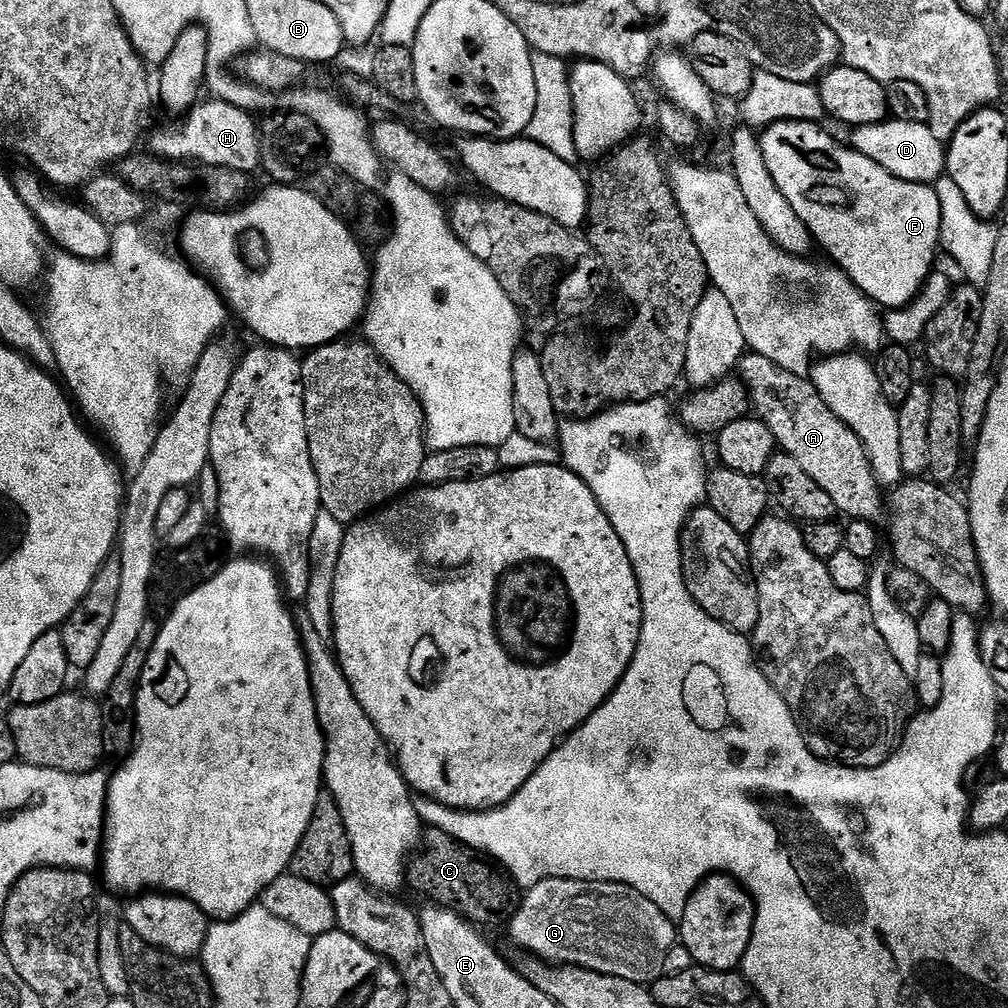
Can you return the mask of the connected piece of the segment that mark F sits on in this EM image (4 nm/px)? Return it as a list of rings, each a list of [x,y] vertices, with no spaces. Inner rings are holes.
[[[784,120],[778,121],[764,128],[759,133],[760,146],[762,154],[766,158],[766,167],[770,170],[770,178],[774,178],[774,182],[778,182],[778,190],[782,190],[782,194],[786,198],[786,202],[790,202],[790,206],[794,206],[794,214],[798,214],[798,218],[802,218],[802,222],[808,227],[813,241],[817,245],[820,244],[833,256],[835,267],[840,268],[850,277],[869,300],[875,302],[881,309],[891,310],[893,308],[901,308],[916,299],[921,288],[923,288],[929,276],[934,271],[932,263],[936,260],[936,248],[941,247],[940,243],[940,227],[942,226],[942,210],[938,206],[938,194],[935,187],[931,184],[915,184],[914,182],[906,182],[902,178],[894,178],[894,174],[890,174],[890,170],[882,170],[882,166],[878,166],[878,162],[870,162],[870,158],[866,158],[862,154],[858,154],[855,148],[836,144],[836,140],[822,128],[819,123],[810,121],[794,121]]]

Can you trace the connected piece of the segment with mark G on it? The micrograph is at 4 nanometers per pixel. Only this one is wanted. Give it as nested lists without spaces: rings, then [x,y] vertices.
[[[554,878],[553,880],[537,880],[531,885],[532,888],[524,896],[524,901],[519,901],[518,907],[513,911],[510,919],[507,921],[508,932],[512,935],[512,940],[516,944],[521,944],[535,959],[541,962],[547,962],[553,966],[571,966],[574,968],[589,968],[598,974],[606,974],[614,978],[626,978],[626,982],[634,982],[635,984],[643,984],[651,986],[652,983],[664,975],[664,963],[666,962],[666,954],[678,942],[678,928],[674,923],[673,917],[667,912],[658,910],[658,906],[654,902],[650,902],[648,896],[643,896],[638,888],[626,886],[623,882],[614,880],[563,880],[562,878]]]

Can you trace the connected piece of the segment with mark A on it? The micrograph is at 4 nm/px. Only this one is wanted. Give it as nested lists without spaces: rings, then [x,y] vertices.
[[[755,354],[745,355],[738,368],[744,371],[742,383],[748,389],[751,407],[770,430],[779,451],[794,457],[802,470],[830,494],[841,517],[878,521],[882,488],[870,470],[864,443],[835,416],[826,402],[822,402],[811,379],[790,374],[770,362],[770,358]]]

